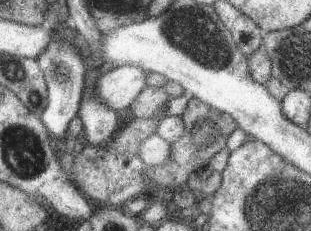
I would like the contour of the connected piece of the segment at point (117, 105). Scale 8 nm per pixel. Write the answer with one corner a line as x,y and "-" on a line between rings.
119,66
101,74
95,80
95,86
91,86
91,90
95,90
95,98
99,98
103,106
115,112
125,110
130,108
135,96
146,88
147,74
148,72
137,66

